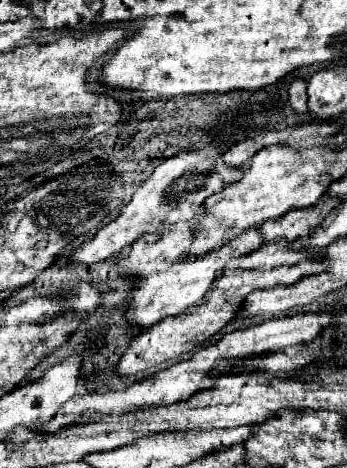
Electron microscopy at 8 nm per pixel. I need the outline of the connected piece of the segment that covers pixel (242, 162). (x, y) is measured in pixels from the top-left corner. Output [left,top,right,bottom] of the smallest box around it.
[223,138,258,167]

